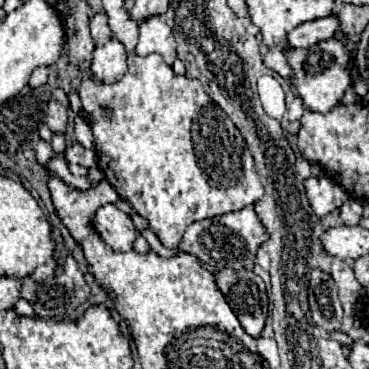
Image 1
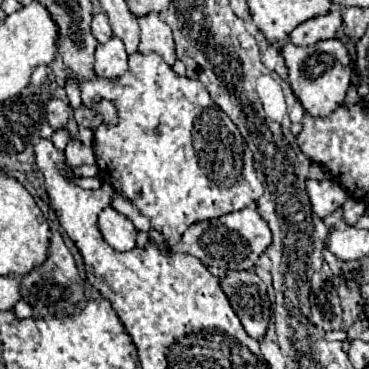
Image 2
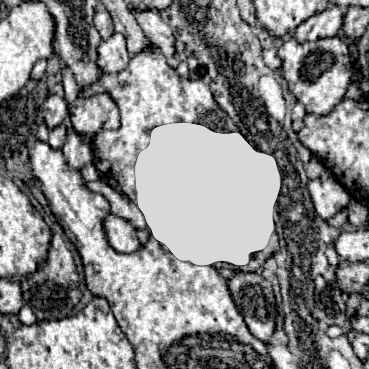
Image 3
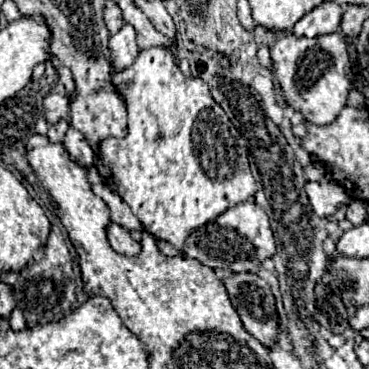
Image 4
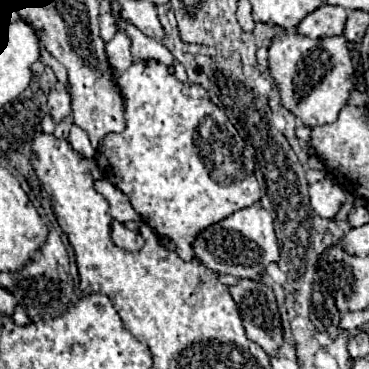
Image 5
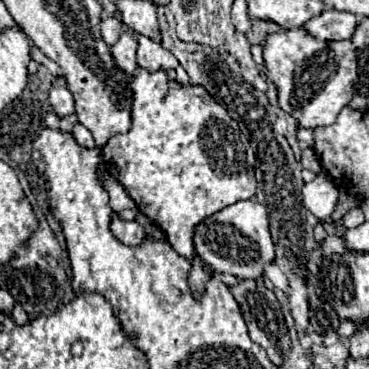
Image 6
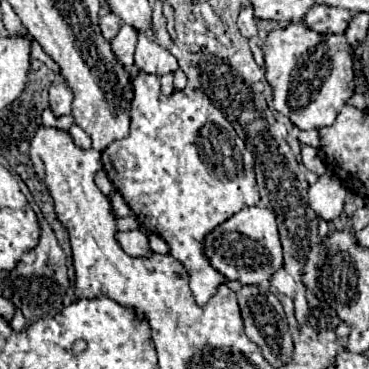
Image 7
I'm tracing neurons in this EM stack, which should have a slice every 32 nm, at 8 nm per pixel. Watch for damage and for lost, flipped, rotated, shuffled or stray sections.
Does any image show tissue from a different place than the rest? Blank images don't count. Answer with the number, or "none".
none

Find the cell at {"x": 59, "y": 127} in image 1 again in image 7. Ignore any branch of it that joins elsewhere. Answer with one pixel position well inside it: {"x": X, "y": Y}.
{"x": 61, "y": 96}

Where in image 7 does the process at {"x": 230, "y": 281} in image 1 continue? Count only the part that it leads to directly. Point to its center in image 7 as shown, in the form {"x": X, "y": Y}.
{"x": 266, "y": 323}

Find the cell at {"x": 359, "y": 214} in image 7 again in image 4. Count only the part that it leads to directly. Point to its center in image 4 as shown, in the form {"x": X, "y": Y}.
{"x": 356, "y": 215}

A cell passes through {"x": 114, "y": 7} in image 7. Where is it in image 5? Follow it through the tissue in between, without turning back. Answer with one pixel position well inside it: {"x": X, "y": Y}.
{"x": 138, "y": 12}

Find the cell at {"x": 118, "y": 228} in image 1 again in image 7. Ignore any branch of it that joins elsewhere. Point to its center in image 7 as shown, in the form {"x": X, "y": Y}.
{"x": 134, "y": 243}

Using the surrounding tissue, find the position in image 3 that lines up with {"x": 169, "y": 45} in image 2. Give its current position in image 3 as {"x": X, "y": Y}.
{"x": 171, "y": 45}

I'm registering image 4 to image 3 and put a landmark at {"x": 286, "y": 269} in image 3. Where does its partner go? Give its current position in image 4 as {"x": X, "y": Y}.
{"x": 281, "y": 267}

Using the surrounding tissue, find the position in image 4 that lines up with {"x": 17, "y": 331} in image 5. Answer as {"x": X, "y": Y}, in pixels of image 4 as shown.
{"x": 12, "y": 338}

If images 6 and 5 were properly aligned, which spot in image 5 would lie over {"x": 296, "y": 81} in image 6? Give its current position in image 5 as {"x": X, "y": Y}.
{"x": 294, "y": 80}

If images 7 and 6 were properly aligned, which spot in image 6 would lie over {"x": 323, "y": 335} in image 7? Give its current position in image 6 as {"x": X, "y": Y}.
{"x": 324, "y": 338}

